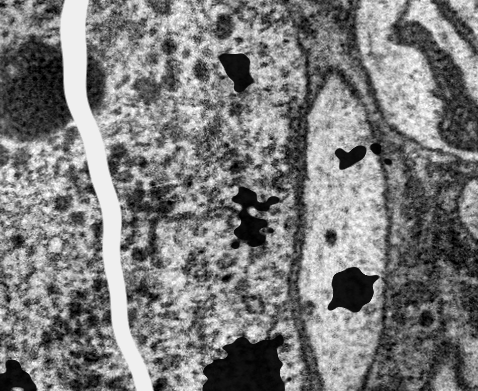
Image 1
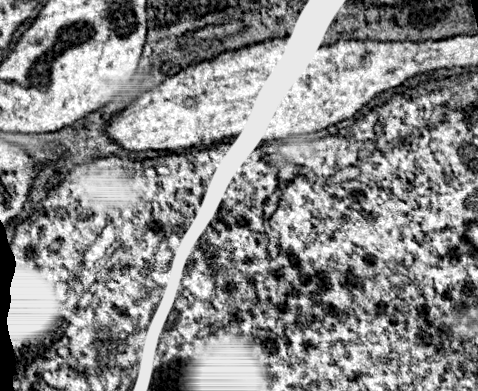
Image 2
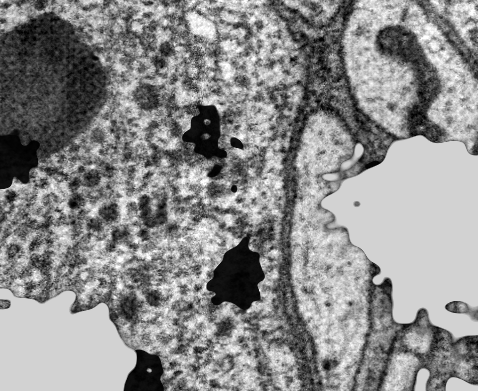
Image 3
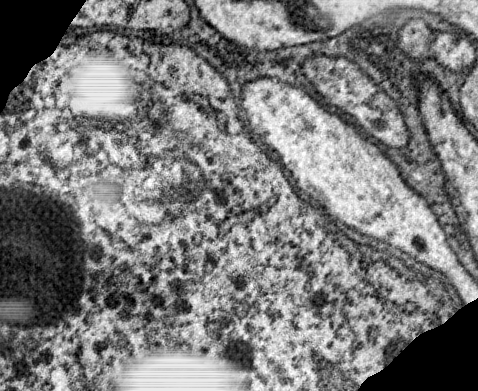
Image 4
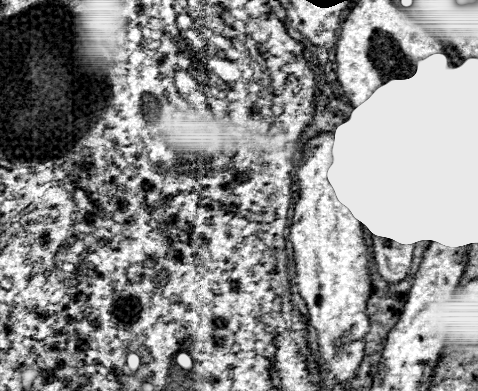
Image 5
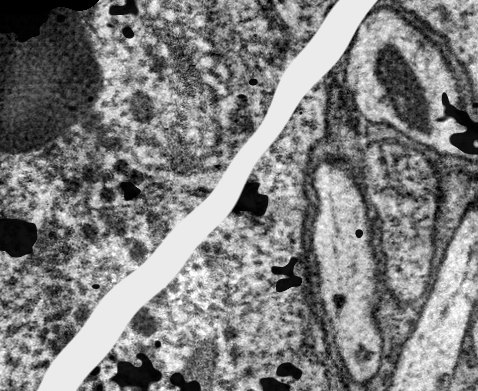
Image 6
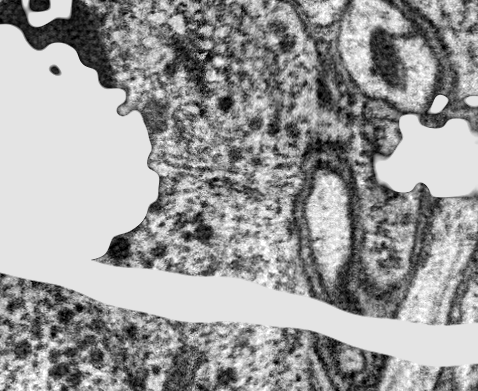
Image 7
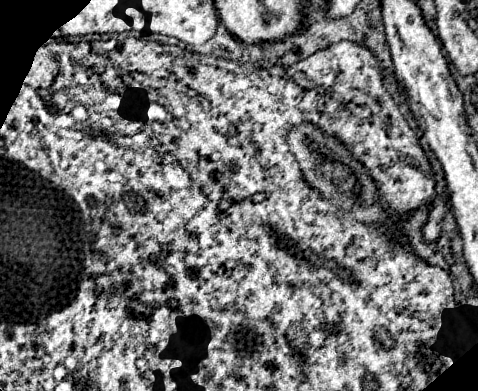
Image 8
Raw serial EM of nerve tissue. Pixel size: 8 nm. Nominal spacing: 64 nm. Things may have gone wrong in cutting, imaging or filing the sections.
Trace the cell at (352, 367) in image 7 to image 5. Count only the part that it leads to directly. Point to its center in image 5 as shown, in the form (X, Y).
(332, 262)

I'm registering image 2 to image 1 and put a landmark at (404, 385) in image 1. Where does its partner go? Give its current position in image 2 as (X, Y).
(394, 4)

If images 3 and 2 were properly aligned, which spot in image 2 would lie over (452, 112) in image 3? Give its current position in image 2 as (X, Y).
(100, 9)

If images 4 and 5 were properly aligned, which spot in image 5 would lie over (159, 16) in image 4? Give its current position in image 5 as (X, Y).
(307, 11)

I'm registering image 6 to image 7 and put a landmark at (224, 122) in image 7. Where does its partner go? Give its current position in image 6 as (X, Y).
(214, 124)

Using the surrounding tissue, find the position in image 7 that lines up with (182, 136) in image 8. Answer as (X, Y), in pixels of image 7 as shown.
(236, 104)

